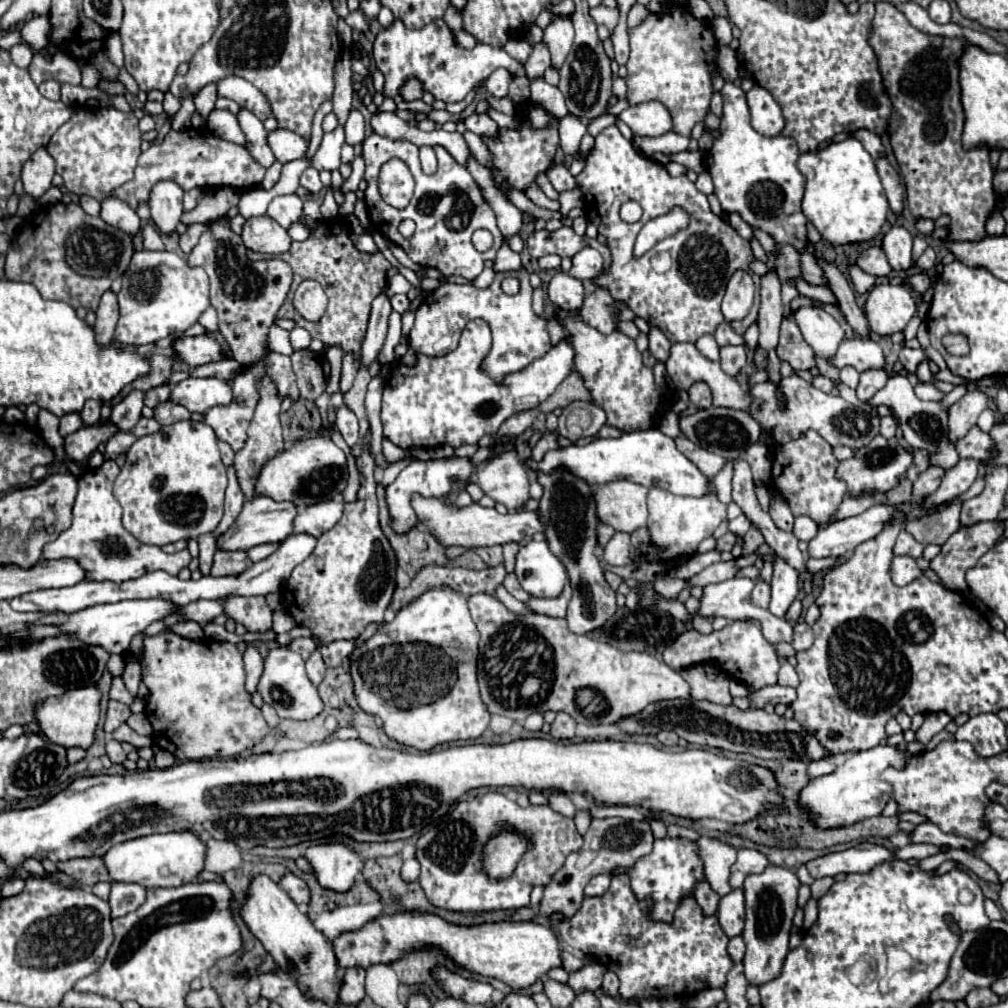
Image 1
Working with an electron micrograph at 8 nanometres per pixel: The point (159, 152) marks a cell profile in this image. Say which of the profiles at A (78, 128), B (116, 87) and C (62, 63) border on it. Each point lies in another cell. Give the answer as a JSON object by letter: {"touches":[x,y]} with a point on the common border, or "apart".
{"A":{"touches":[131,178]},"B":"apart","C":"apart"}

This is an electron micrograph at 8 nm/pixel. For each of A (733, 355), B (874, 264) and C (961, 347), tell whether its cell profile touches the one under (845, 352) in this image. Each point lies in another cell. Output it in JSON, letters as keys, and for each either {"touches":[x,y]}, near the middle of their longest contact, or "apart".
{"A":"apart","B":"apart","C":"apart"}

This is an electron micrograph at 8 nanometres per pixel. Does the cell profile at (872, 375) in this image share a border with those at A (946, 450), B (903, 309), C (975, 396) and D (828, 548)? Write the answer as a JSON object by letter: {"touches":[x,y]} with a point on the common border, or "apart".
{"A":{"touches":[881,388]},"B":"apart","C":"apart","D":"apart"}

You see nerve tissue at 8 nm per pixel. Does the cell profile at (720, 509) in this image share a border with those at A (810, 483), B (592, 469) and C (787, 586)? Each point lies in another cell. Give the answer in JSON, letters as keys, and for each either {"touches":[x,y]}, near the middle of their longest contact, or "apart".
{"A":"apart","B":{"touches":[680,493]},"C":"apart"}

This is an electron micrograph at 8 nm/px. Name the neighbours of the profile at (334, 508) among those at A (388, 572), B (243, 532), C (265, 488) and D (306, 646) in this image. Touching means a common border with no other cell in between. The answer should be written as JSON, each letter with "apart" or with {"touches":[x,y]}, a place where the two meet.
{"A":{"touches":[336,523]},"B":{"touches":[294,521]},"C":{"touches":[318,502]},"D":"apart"}

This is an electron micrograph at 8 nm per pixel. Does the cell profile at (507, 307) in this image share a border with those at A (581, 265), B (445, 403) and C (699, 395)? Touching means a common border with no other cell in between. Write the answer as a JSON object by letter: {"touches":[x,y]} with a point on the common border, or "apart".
{"A":"apart","B":{"touches":[486,355]},"C":"apart"}

